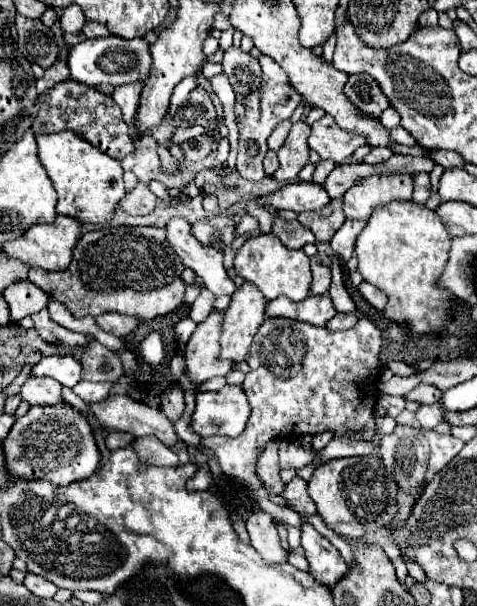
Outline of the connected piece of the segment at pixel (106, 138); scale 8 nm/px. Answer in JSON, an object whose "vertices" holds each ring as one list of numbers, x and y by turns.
{"vertices":[[71,79,57,83,53,89,39,95,39,113,33,121,35,135,59,133,65,129,75,131,77,135,81,135,83,139,87,139,97,149,101,149,103,153,107,153,109,157,113,157,117,161,121,161,135,149,129,127,123,121,123,113,119,111,119,105,113,101,113,97,103,95,93,87,75,83]]}

